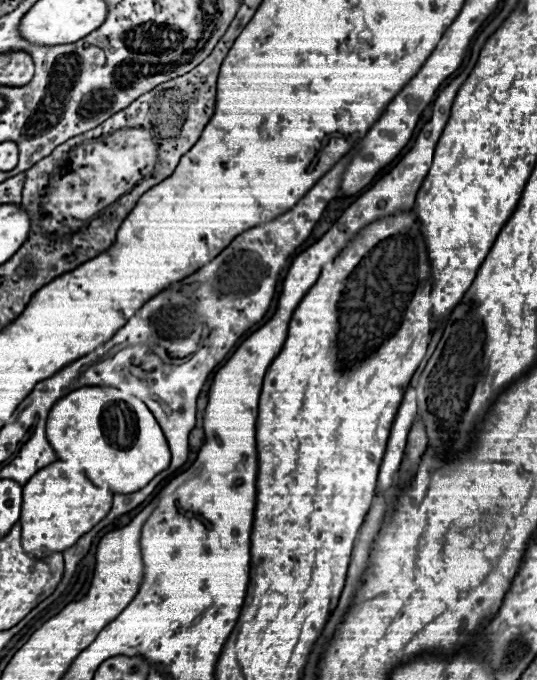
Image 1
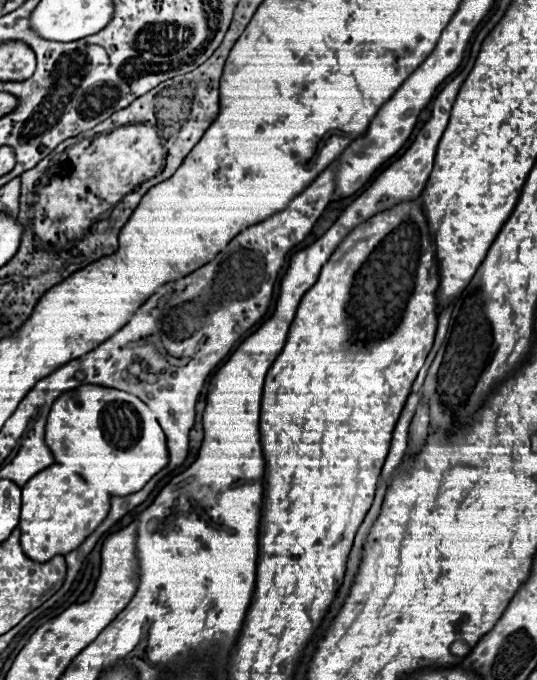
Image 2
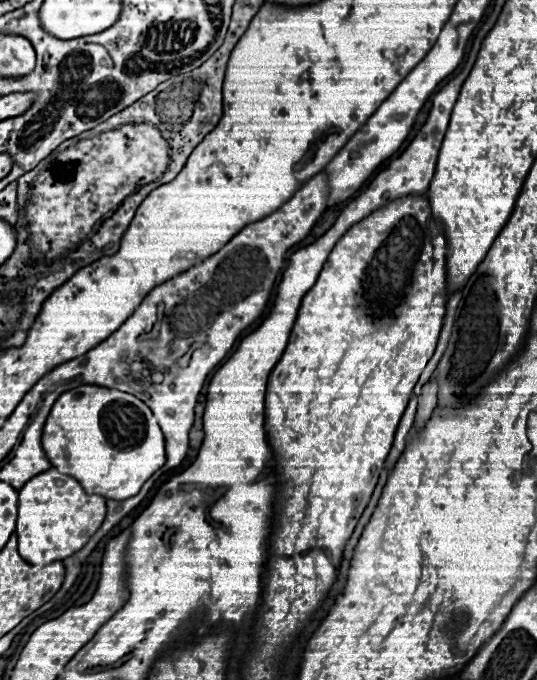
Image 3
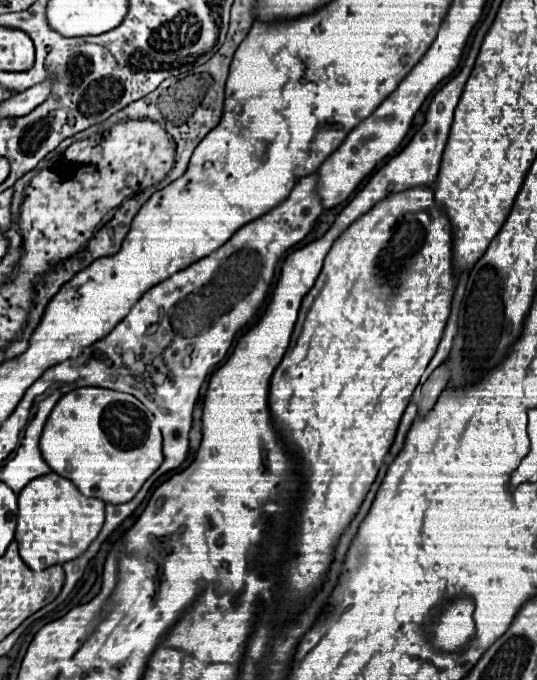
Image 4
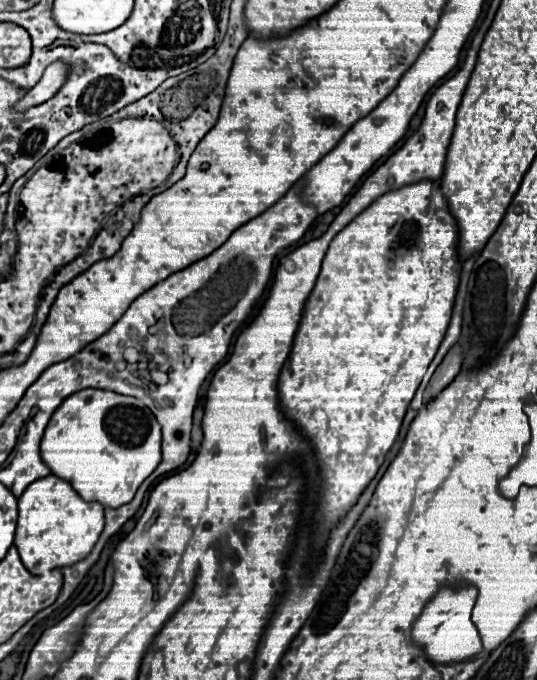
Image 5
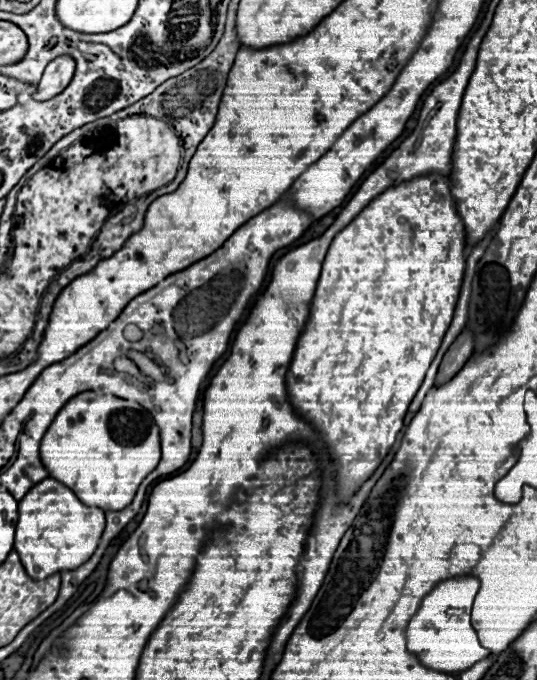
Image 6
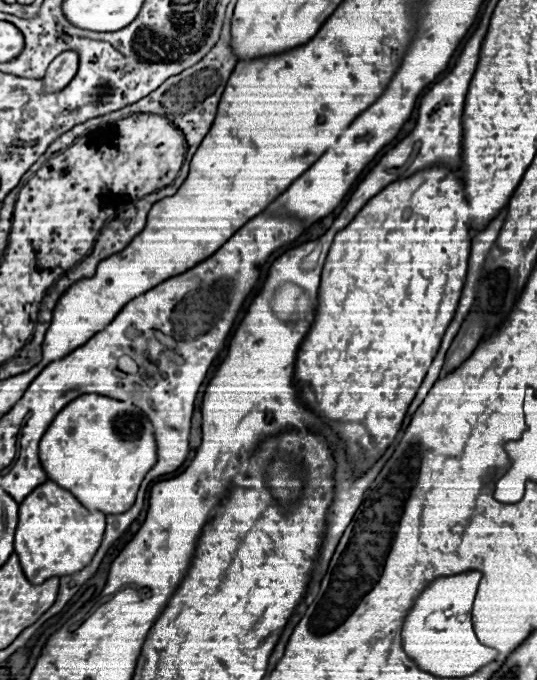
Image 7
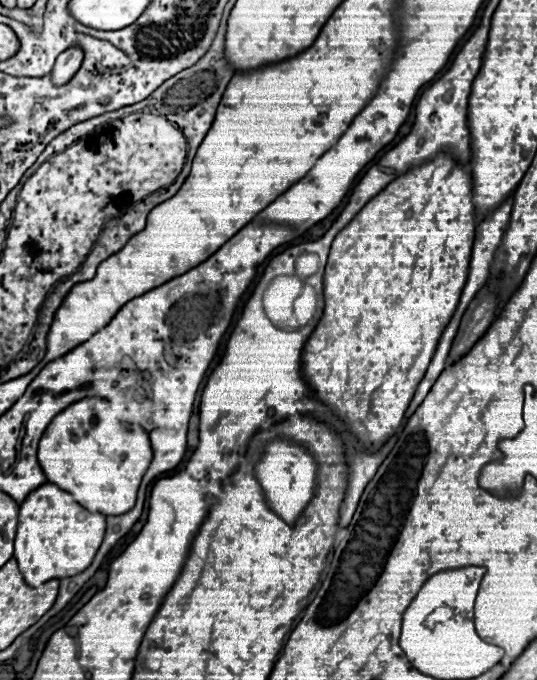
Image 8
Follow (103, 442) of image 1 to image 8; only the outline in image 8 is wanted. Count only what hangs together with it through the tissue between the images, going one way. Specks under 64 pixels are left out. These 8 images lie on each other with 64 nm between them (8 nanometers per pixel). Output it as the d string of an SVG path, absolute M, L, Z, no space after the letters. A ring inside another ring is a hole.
M82 398L64 408L46 428L38 462L46 480L70 492L74 500L90 512L118 516L132 508L144 472L152 462L152 444L148 432L124 418L124 412L106 412L104 398Z

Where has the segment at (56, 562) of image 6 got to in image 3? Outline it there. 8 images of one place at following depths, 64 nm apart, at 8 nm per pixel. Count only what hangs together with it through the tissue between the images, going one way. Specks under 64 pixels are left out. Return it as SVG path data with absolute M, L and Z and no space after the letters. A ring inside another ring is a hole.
M50 468L20 488L18 498L18 550L24 560L34 566L44 566L54 560L64 560L78 552L90 536L100 528L106 516L106 498L86 494L84 488L56 468Z

